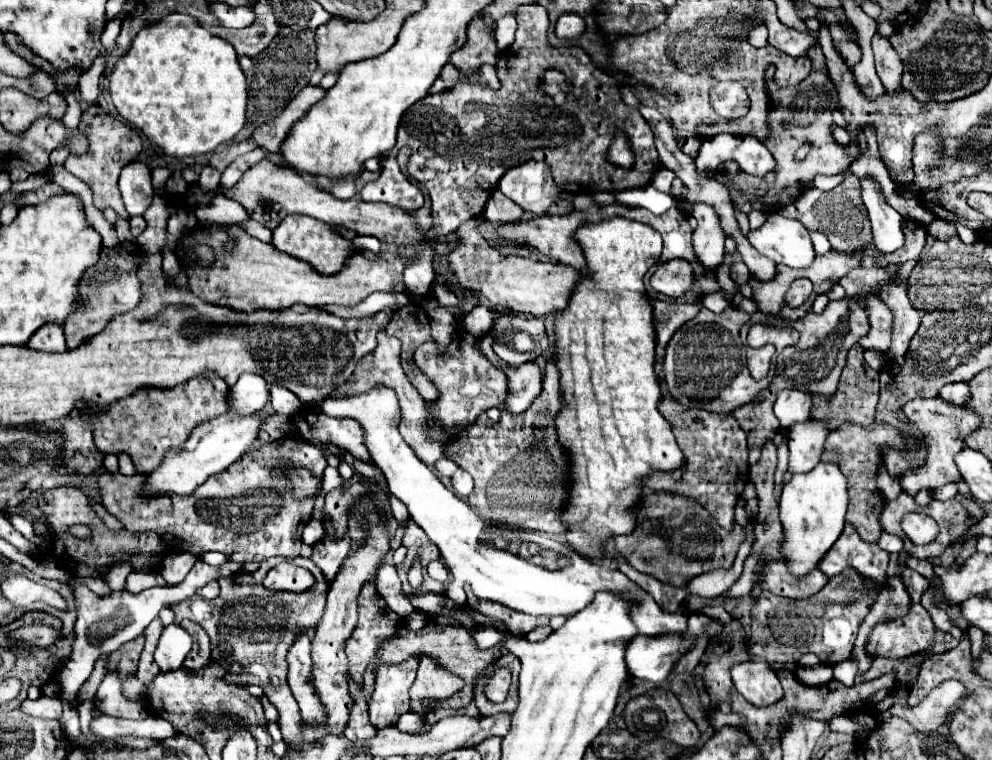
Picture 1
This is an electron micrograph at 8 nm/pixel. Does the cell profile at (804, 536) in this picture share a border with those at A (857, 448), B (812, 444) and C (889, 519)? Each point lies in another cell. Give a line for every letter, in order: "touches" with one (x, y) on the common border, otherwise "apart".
A: touches (846, 483)
B: touches (807, 472)
C: apart

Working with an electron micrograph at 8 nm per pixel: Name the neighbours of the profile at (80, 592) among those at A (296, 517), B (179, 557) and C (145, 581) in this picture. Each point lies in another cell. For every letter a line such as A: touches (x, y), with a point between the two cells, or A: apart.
A: touches (243, 561)
B: touches (186, 574)
C: touches (146, 588)

